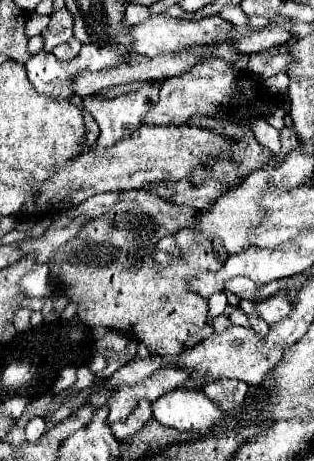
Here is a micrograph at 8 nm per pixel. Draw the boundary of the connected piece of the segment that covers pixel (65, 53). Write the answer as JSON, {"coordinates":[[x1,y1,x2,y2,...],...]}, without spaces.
{"coordinates":[[71,38,69,42,53,48,53,56,59,58,59,60,73,60,77,54,79,54,79,48,81,48,81,42,77,38]]}

